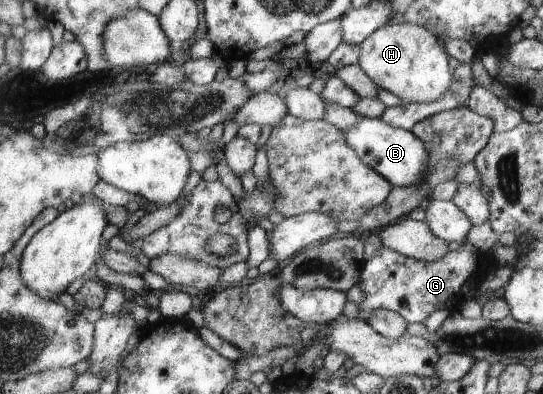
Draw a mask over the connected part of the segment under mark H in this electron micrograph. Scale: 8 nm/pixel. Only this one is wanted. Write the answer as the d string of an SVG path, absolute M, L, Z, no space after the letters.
M387 24L361 44L360 65L382 89L407 103L438 101L452 89L453 70L446 46L430 30L412 24Z

